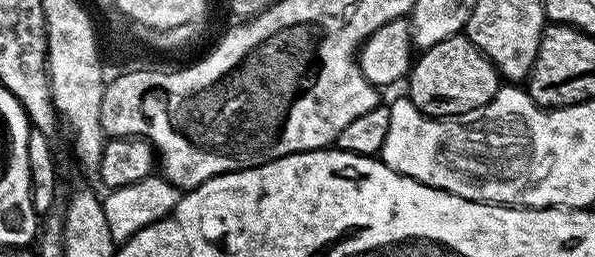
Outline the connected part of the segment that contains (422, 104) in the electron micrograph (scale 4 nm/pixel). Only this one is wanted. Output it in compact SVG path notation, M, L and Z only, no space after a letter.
M460 35L441 39L441 43L422 50L414 58L406 85L406 96L427 117L459 119L464 115L478 114L486 107L497 95L501 78L495 64L467 36Z

